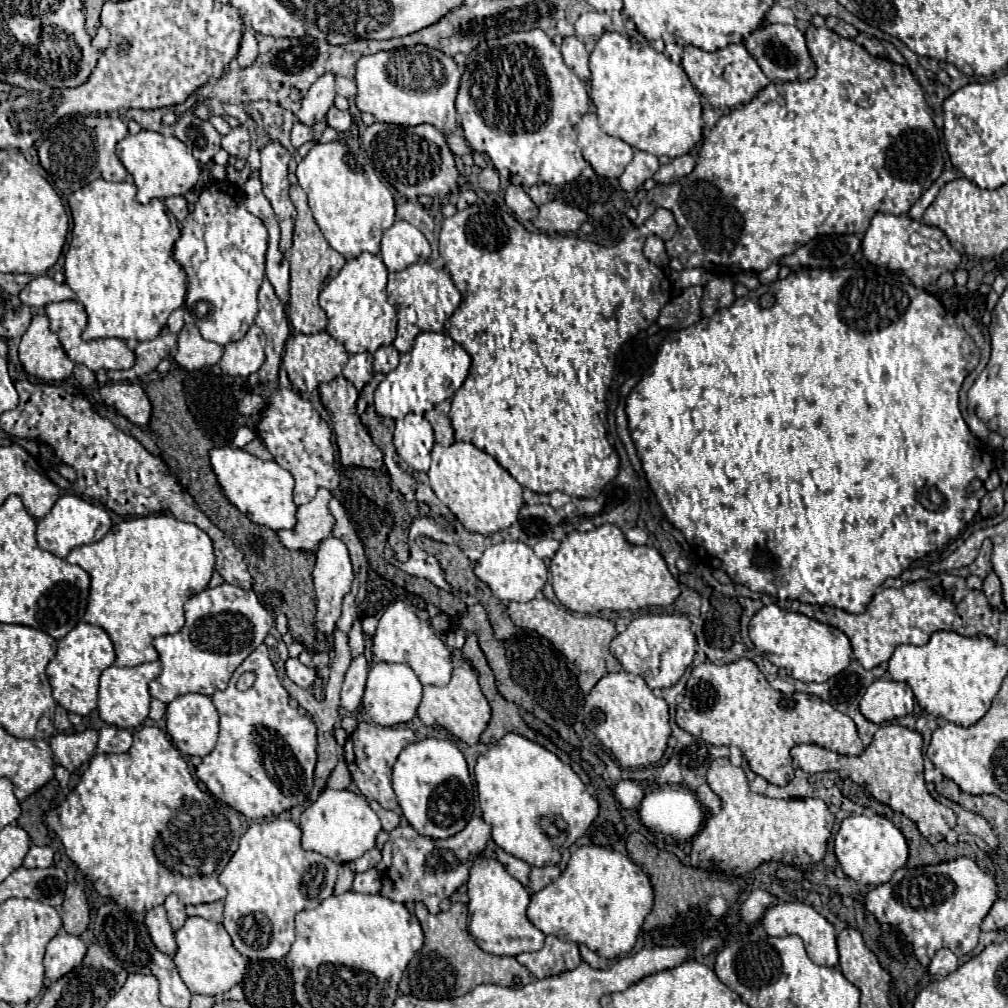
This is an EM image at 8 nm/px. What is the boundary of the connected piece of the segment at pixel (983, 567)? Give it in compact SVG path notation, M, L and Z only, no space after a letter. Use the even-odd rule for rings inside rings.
M984 540L984 544L982 544L982 550L980 550L978 558L976 558L970 566L960 568L960 570L958 570L958 574L960 574L960 576L964 576L964 578L966 578L966 576L970 576L970 574L976 574L976 576L980 576L980 578L986 578L986 576L992 572L990 556L992 556L992 544L990 544L990 540Z

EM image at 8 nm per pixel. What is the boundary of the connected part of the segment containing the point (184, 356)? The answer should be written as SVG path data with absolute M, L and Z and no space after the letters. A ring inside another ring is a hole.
M190 322L184 324L178 334L178 352L174 360L186 370L200 370L204 366L212 366L222 358L222 346L208 342L200 336L198 328Z

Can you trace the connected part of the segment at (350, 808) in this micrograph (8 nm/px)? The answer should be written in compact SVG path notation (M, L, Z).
M324 788L318 800L306 808L300 816L302 828L302 848L318 852L336 864L346 864L376 846L376 836L382 830L376 812L370 808L364 796L350 790L330 790Z

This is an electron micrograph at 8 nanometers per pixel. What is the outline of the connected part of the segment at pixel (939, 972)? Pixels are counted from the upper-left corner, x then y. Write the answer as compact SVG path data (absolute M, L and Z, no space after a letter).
M942 948L934 954L930 966L928 966L928 972L932 976L948 976L950 972L954 972L958 968L958 958L948 950L948 948Z

